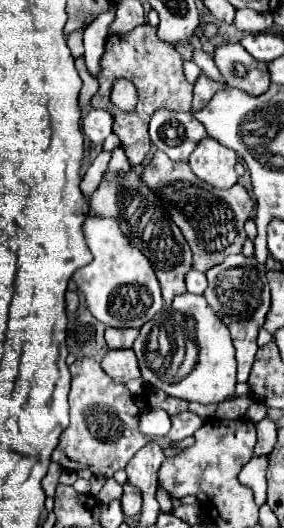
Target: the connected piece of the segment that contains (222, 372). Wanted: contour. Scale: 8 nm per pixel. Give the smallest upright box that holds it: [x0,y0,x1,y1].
[133,292,235,404]

